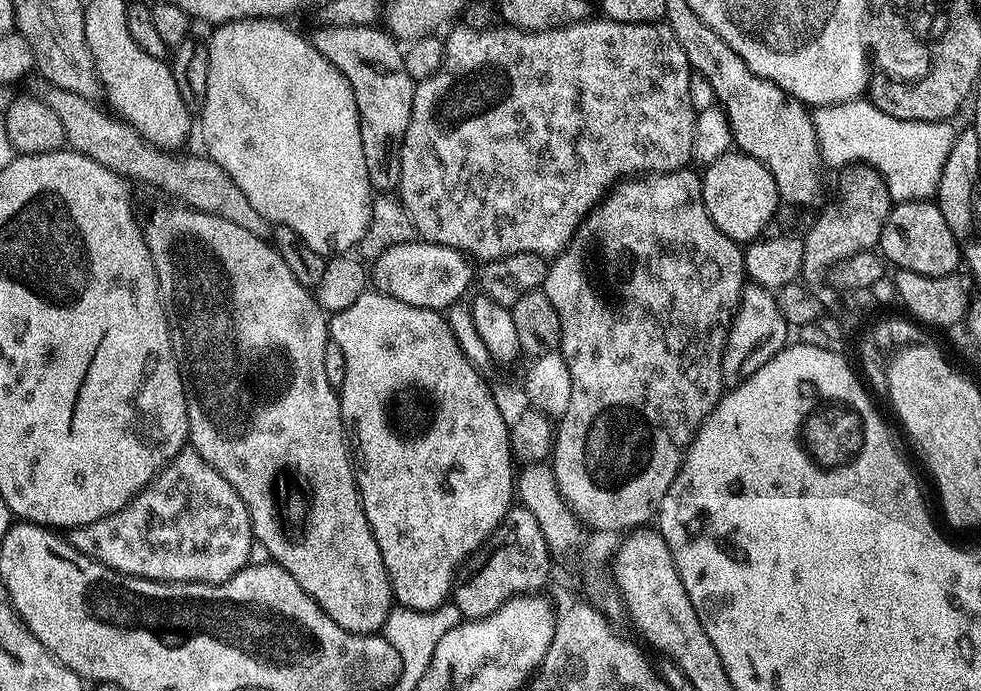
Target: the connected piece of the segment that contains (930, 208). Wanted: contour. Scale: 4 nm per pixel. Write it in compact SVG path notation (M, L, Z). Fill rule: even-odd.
M906 200L897 203L882 226L878 248L889 265L894 264L897 269L913 271L918 275L950 275L962 264L961 241L957 240L950 226L946 226L942 210L938 210L932 200Z

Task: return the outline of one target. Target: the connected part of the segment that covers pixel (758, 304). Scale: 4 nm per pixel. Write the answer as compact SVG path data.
M748 282L740 291L740 298L732 313L732 324L728 327L728 337L724 340L722 354L722 374L725 385L740 384L754 370L768 362L774 354L781 352L789 343L790 325L780 309L779 299L769 289Z

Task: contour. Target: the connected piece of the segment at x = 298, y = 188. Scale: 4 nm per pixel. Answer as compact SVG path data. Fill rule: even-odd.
M243 22L221 24L211 29L212 37L206 43L210 54L210 75L206 81L206 98L204 105L198 110L198 132L204 135L204 148L209 160L218 162L234 178L238 190L246 194L250 206L268 220L269 225L290 226L318 254L326 258L348 254L359 245L360 239L366 234L366 226L370 226L372 201L374 193L370 186L370 178L366 174L366 158L362 154L362 134L360 119L354 102L354 90L350 90L350 82L340 73L323 54L312 45L311 39L299 36L284 22Z

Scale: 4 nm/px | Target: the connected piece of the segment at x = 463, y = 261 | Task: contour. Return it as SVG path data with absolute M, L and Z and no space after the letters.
M417 238L402 242L402 246L390 246L390 250L371 261L370 284L375 291L398 298L398 302L440 312L457 303L463 297L460 295L467 290L468 283L471 280L473 283L474 268L472 272L471 266L469 257L463 252Z

